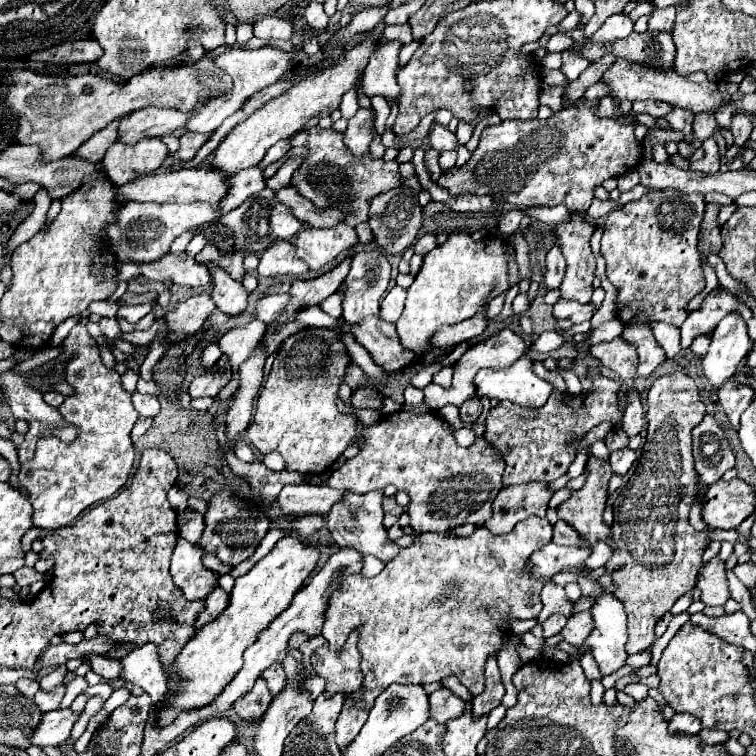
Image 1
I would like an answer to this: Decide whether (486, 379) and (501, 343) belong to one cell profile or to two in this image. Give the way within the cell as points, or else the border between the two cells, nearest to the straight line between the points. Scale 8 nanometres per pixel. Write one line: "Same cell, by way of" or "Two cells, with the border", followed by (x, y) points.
Two cells, with the border (474, 396), (473, 377), (481, 369), (506, 369), (512, 367), (516, 360), (526, 355)

